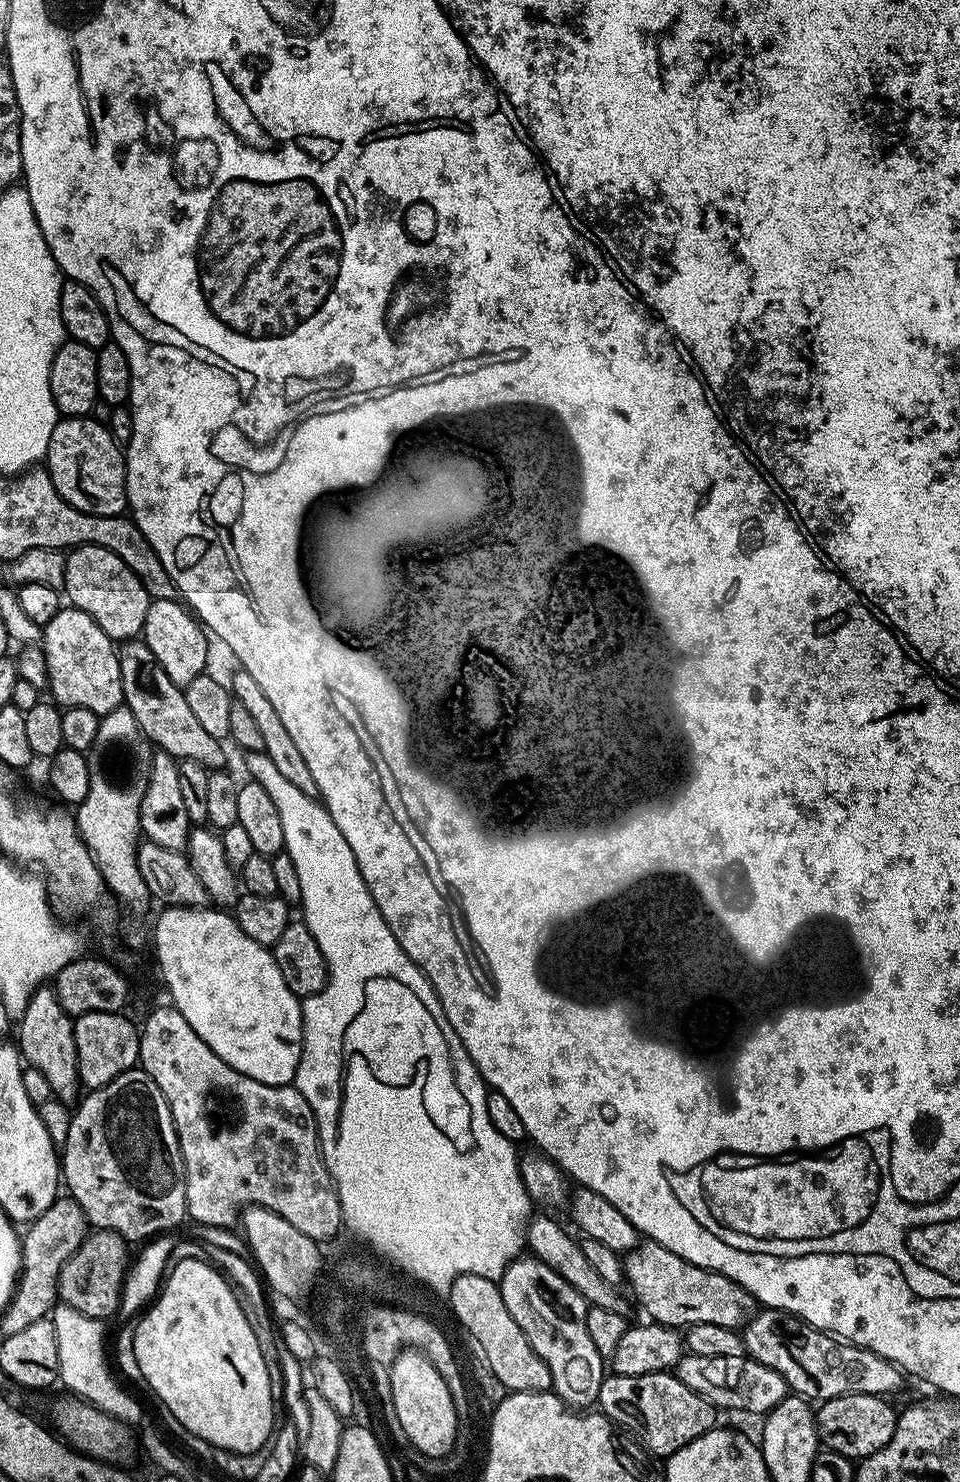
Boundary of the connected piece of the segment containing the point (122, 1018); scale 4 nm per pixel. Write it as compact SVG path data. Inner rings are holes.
M91 1012L75 1017L74 1042L78 1054L80 1083L85 1089L105 1088L107 1084L114 1082L114 1078L118 1078L118 1074L137 1067L140 1058L140 1033L137 1025L132 1025L126 1017L127 1015L118 1012Z

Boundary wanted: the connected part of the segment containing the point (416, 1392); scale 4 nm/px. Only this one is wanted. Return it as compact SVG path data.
M415 1350L399 1353L390 1369L394 1411L410 1442L426 1456L445 1457L454 1446L457 1418L452 1395L442 1374L438 1374L427 1358Z

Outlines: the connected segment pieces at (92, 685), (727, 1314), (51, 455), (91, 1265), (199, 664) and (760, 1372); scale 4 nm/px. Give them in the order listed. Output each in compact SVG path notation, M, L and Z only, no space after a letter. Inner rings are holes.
M61 607L43 625L42 651L48 671L47 691L61 709L85 708L97 714L107 714L121 707L124 691L120 677L120 654L117 645L82 610Z
M640 1242L623 1261L627 1287L632 1287L649 1321L677 1330L698 1322L739 1329L753 1315L754 1301L745 1288L709 1268L686 1262L678 1254L666 1250L666 1246Z
M91 415L57 419L48 438L46 471L60 497L91 516L119 516L128 503L126 456L105 425Z
M92 1230L85 1236L82 1246L60 1271L60 1281L56 1283L59 1299L65 1305L95 1320L107 1321L108 1316L115 1317L120 1310L120 1296L123 1294L125 1277L130 1269L128 1258L129 1241L119 1232Z
M153 599L149 603L144 615L142 639L150 654L154 654L158 666L162 666L162 670L170 678L170 682L183 686L205 671L209 637L200 621L179 599Z
M688 1352L676 1363L674 1375L682 1386L690 1386L694 1394L706 1398L717 1410L733 1408L736 1412L760 1412L767 1414L778 1402L789 1395L788 1383L778 1374L778 1370L770 1370L770 1366L762 1366L762 1362L753 1360L745 1354L738 1358L706 1358L703 1354Z

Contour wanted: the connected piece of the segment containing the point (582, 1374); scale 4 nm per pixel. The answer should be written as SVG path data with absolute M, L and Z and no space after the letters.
M531 1254L511 1260L498 1283L502 1302L506 1302L506 1310L510 1310L510 1318L518 1322L522 1334L526 1334L526 1342L530 1342L534 1354L538 1354L538 1358L542 1358L542 1362L546 1362L550 1370L551 1391L563 1398L564 1403L573 1410L591 1409L600 1399L606 1375L606 1360L601 1356L598 1346L594 1346L594 1338L590 1338L588 1333L588 1301L582 1298L582 1294L578 1294L578 1290L574 1290L574 1286L570 1286L570 1282L566 1282L566 1278L562 1278L562 1274L554 1274L550 1266Z

